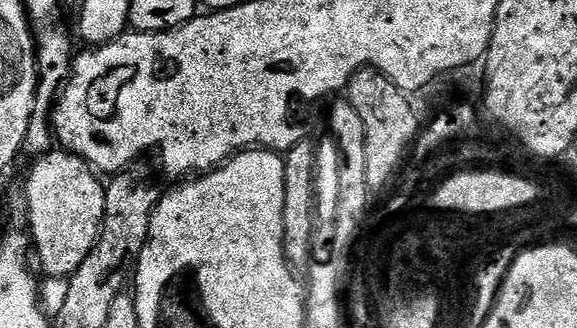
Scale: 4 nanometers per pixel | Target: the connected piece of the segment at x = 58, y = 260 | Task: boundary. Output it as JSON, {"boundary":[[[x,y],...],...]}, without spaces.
{"boundary":[[[49,151],[35,158],[36,166],[28,173],[28,182],[24,185],[24,201],[28,204],[28,225],[32,228],[30,241],[34,246],[34,257],[40,260],[39,272],[45,278],[71,278],[78,272],[82,263],[86,263],[86,255],[94,247],[100,234],[100,225],[104,221],[105,182],[98,176],[87,161],[67,151]]]}

